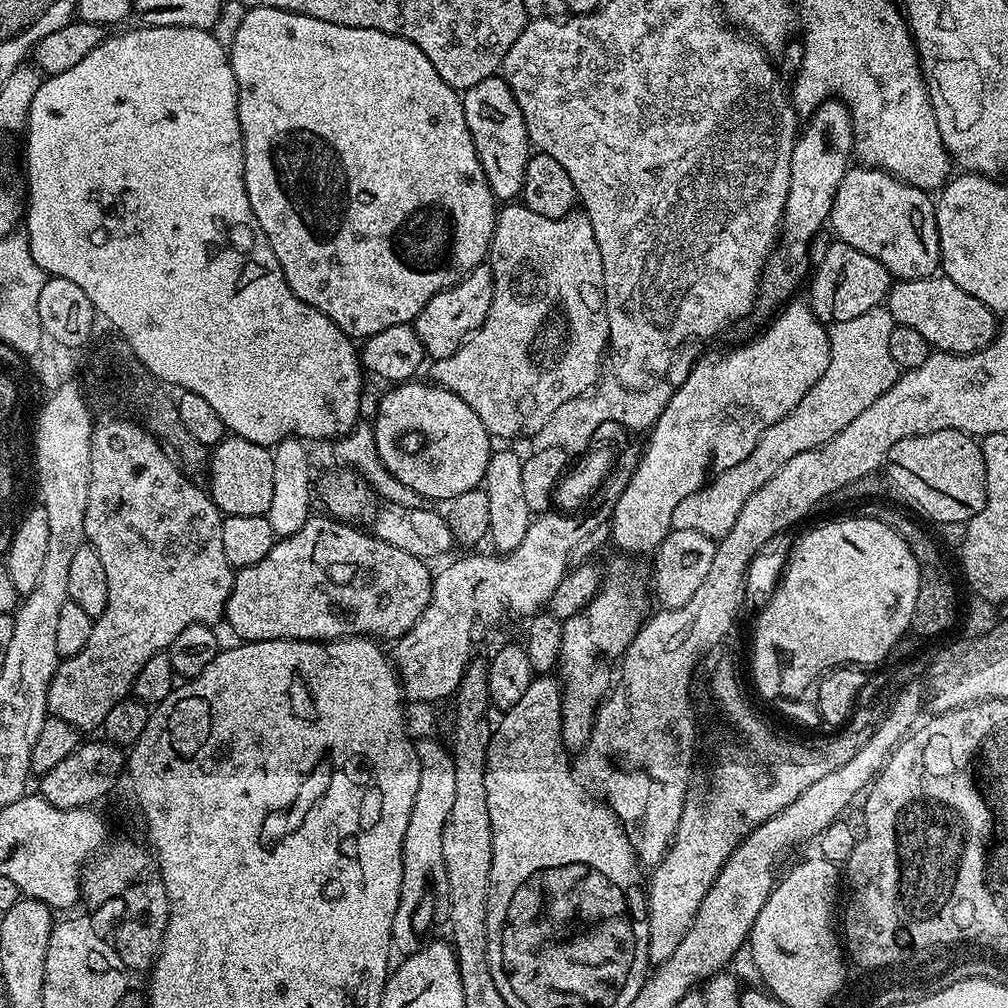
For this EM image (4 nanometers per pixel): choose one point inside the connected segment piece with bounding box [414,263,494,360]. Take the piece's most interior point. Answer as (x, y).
(453, 314)

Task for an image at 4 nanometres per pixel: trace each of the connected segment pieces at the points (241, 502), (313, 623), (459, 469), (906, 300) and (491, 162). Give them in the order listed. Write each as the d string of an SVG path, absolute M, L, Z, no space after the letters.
M228 434L211 449L206 488L224 516L266 516L273 501L273 471L272 452L265 445Z
M312 514L308 517L305 525L297 533L290 534L284 539L277 539L273 544L270 554L262 558L254 566L246 566L235 573L230 598L224 607L224 620L233 628L234 634L244 642L249 640L315 640L317 642L327 642L330 640L344 640L347 636L367 636L375 638L377 641L395 642L404 636L422 618L422 610L430 602L432 593L433 573L428 572L429 565L420 560L414 554L406 554L406 550L398 550L398 546L390 546L390 542L382 542L377 536L369 534L367 531L359 532L359 527L351 523L335 519L327 514Z
M431 382L416 383L397 383L389 387L392 389L381 398L376 408L376 417L370 420L377 456L389 474L425 501L447 502L458 494L466 494L466 490L483 485L486 466L494 451L494 440L489 436L486 426L482 426L482 418L478 418L478 414L474 414L474 410L470 410L470 406L466 406L458 394Z
M943 274L917 280L896 280L888 291L886 307L896 324L918 330L918 334L922 334L922 338L926 338L926 342L938 352L965 356L982 350L996 339L997 313L978 302L974 294L966 294L962 286L954 286L954 282Z
M500 74L482 78L482 82L470 86L463 93L462 99L466 126L470 130L470 138L474 138L474 150L478 150L478 162L482 162L492 195L500 202L515 201L524 190L524 171L530 145L522 110L518 110L518 102L510 86Z

